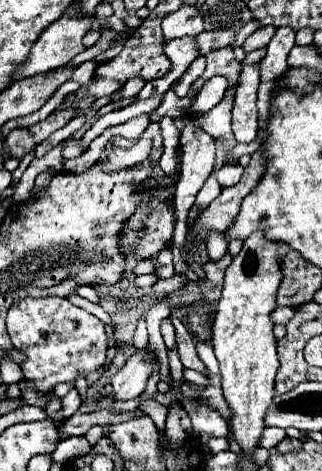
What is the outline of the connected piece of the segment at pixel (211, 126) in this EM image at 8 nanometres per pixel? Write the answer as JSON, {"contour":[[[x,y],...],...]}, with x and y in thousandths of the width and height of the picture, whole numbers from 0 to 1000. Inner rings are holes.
{"contour":[[[720,185],[714,197],[702,197],[696,210],[658,236],[646,236],[640,244],[621,248],[621,270],[646,287],[689,291],[689,295],[708,299],[708,325],[702,325],[702,333],[714,329],[720,312],[733,308],[733,295],[720,291],[720,274],[714,274],[714,236],[720,236],[720,214],[727,214],[727,193],[733,193],[733,185]]]}

